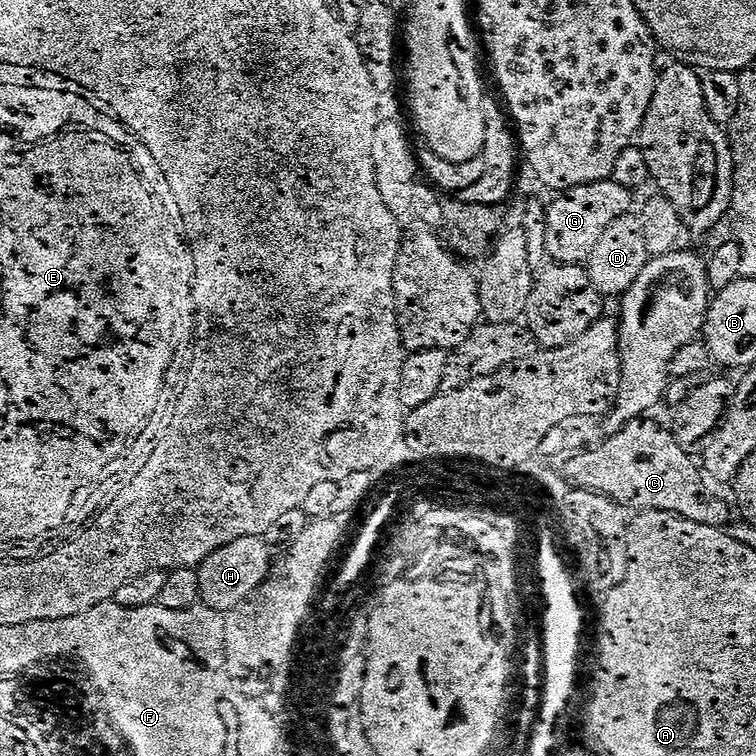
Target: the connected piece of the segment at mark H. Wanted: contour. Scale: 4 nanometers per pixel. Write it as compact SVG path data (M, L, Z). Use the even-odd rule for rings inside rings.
M263 536L238 538L238 542L230 542L230 546L222 546L222 550L214 550L210 558L206 558L198 566L200 573L200 600L203 607L213 608L221 614L234 610L234 606L242 606L262 586L262 582L272 570L274 557L266 546Z

